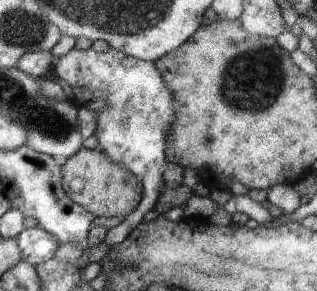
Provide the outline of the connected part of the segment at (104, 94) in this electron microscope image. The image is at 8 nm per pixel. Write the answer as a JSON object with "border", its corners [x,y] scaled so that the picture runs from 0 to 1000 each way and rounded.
{"border":[[[230,168],[211,192],[192,196],[192,210],[177,210],[174,247],[186,271],[205,275],[227,302],[233,323],[233,361],[256,375],[274,368],[293,388],[306,388],[306,450],[300,467],[309,478],[309,519],[331,519],[338,540],[350,540],[350,553],[375,560],[382,574],[407,581],[426,595],[451,622],[454,677],[435,718],[420,725],[416,742],[407,742],[372,773],[341,794],[334,808],[338,835],[356,842],[379,838],[394,828],[435,773],[451,766],[451,739],[464,739],[470,725],[489,718],[502,670],[514,656],[521,601],[521,567],[536,553],[536,495],[543,440],[558,416],[558,340],[546,326],[546,313],[527,299],[511,247],[502,244],[498,223],[483,210],[457,210],[432,203],[420,192],[394,189],[388,179],[366,172],[338,172],[325,182],[306,182],[300,168]]]}

